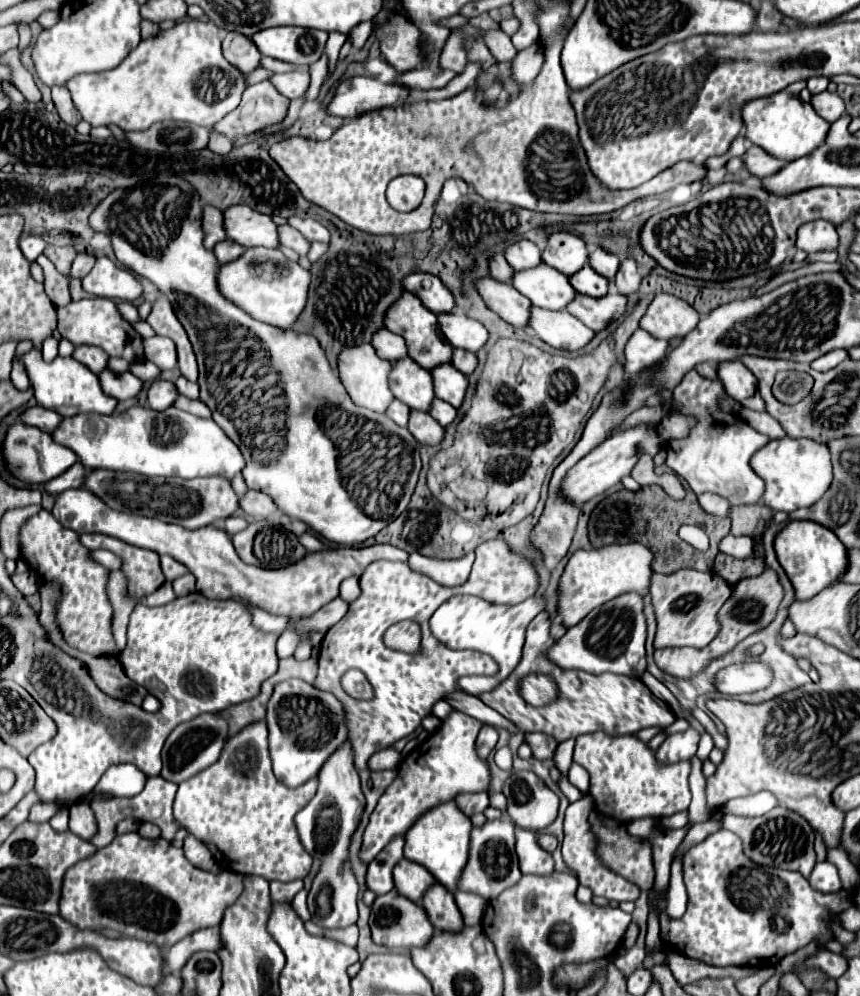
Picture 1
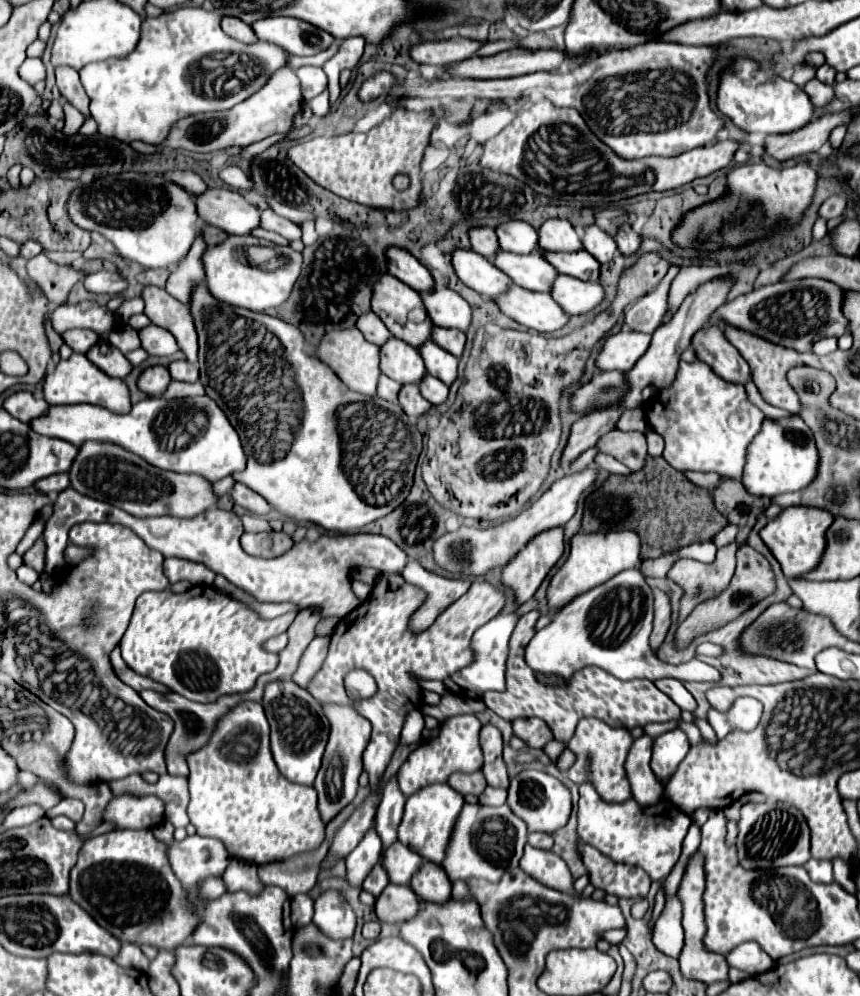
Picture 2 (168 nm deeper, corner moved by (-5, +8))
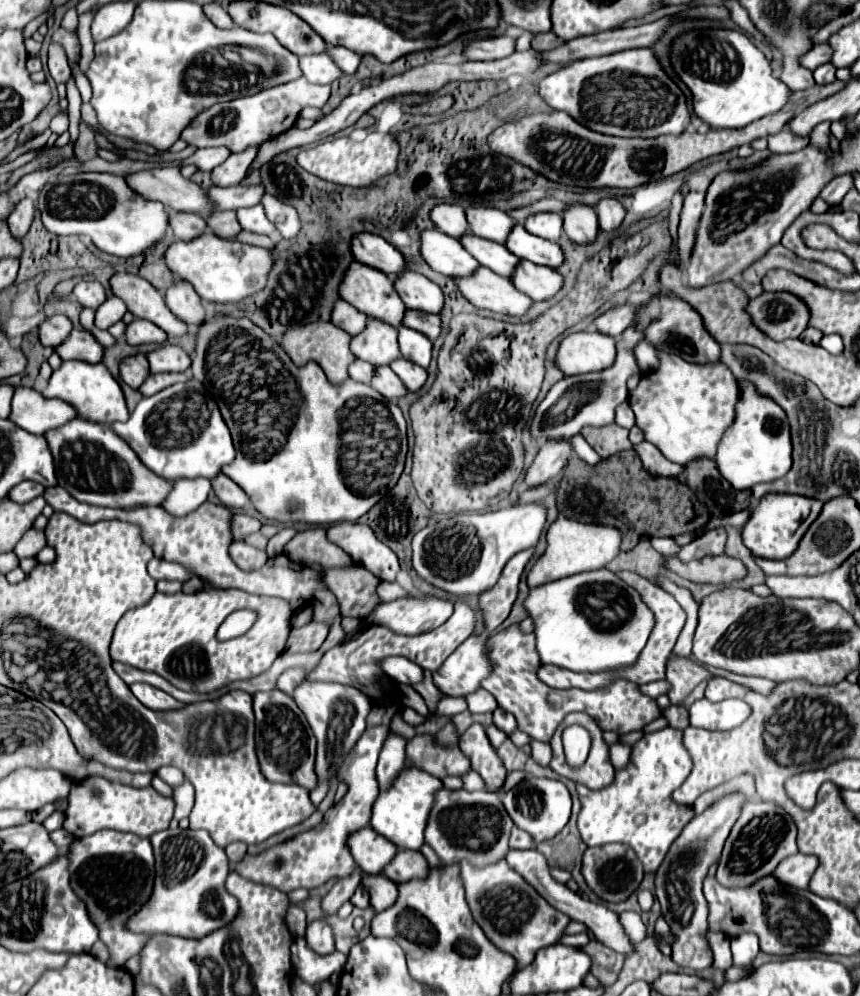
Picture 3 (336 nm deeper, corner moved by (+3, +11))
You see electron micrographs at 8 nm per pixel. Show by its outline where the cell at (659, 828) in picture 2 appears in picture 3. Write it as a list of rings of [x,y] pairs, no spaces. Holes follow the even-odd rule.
[[[662,728],[652,734],[644,734],[632,746],[630,762],[626,768],[616,770],[616,778],[602,790],[590,790],[578,784],[578,796],[582,810],[578,814],[578,830],[588,846],[602,846],[620,842],[632,846],[644,864],[644,872],[656,872],[670,848],[670,842],[678,838],[682,826],[694,816],[692,806],[676,804],[670,796],[682,786],[692,772],[692,758],[682,744],[682,730]]]

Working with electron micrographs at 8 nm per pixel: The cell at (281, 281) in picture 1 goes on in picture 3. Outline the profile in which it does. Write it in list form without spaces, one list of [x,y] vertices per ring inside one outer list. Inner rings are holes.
[[[206,230],[198,238],[188,242],[176,240],[164,254],[168,270],[184,282],[190,282],[198,296],[206,302],[238,302],[248,294],[254,294],[266,286],[266,274],[272,266],[272,254],[266,248],[240,244],[236,240],[222,240],[212,230]]]

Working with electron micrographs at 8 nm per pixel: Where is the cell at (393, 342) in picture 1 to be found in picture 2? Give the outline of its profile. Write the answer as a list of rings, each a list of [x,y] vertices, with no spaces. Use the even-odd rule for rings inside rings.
[[[366,313],[358,319],[358,329],[362,329],[366,341],[374,345],[384,345],[388,339],[392,339],[390,329],[384,325],[384,321],[376,313]]]

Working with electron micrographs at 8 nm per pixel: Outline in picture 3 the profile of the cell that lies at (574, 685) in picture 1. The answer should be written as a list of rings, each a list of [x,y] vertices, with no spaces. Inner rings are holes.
[[[510,626],[492,634],[486,642],[488,658],[492,664],[490,678],[482,680],[482,688],[494,694],[498,706],[510,714],[514,714],[518,722],[518,730],[526,732],[530,738],[540,742],[550,742],[554,730],[570,712],[586,712],[602,730],[612,730],[618,734],[628,734],[634,730],[642,730],[648,722],[660,718],[660,708],[654,698],[638,692],[636,684],[630,682],[614,682],[602,690],[554,690],[546,686],[538,678],[538,666],[542,666],[540,656],[536,652],[536,636],[522,634],[518,626]]]

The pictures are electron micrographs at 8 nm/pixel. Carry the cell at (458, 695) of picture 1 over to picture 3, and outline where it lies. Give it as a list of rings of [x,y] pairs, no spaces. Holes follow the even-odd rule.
[[[390,656],[378,662],[382,672],[400,684],[416,684],[422,680],[422,668],[402,656]]]

